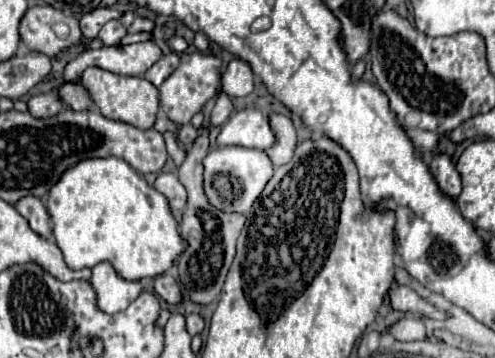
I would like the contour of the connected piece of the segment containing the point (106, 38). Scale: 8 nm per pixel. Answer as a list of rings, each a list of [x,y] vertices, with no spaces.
[[[109,21],[101,27],[99,31],[99,39],[103,41],[103,45],[117,45],[123,37],[125,37],[125,27],[119,21]]]

